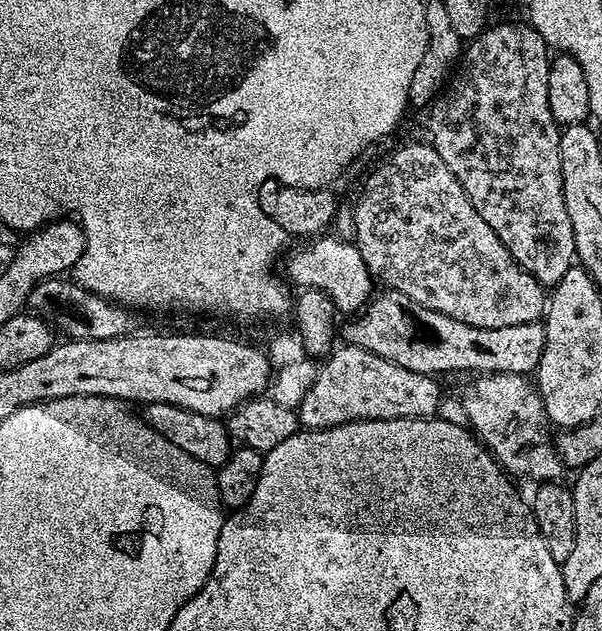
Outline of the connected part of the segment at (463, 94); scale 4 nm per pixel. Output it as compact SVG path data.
M501 22L498 26L490 25L464 47L455 73L427 110L429 134L433 137L431 145L439 152L443 164L451 168L455 180L459 180L475 212L491 224L513 259L546 288L561 282L577 262L575 232L563 196L561 130L551 116L551 104L547 104L550 61L551 47L532 24L520 26L517 22Z

